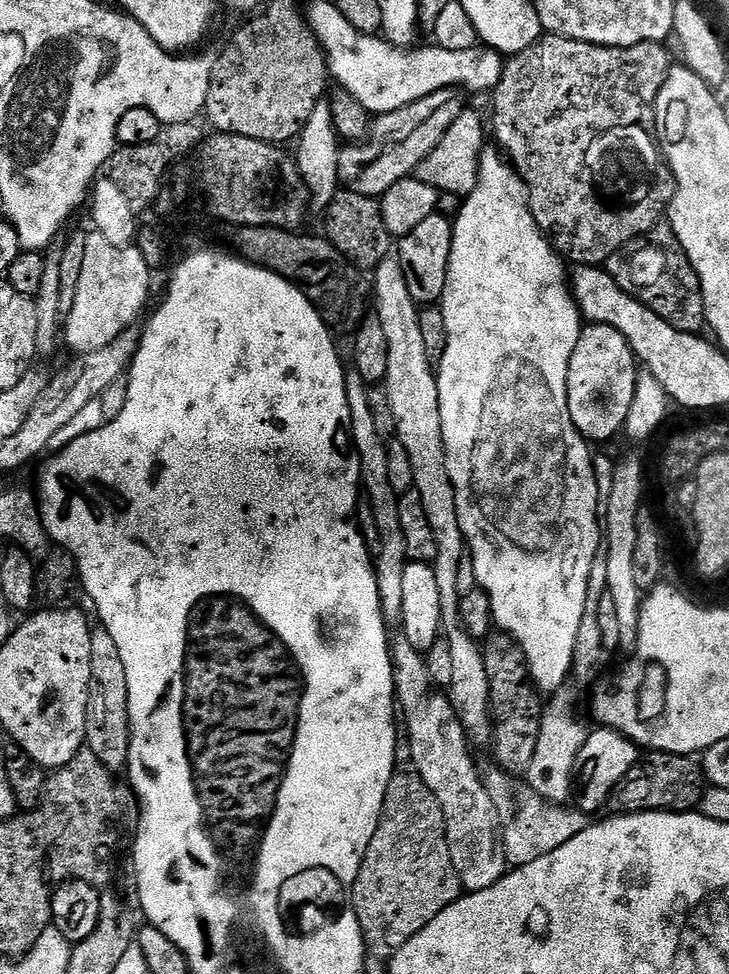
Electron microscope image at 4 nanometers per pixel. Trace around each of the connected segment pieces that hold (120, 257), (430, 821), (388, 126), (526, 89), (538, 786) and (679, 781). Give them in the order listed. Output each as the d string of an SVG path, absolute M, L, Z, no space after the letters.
M104 234L88 236L86 259L82 274L78 274L77 304L66 313L62 324L62 340L76 354L102 350L133 327L132 323L144 312L148 304L148 291L152 288L153 269L135 246L119 248L111 244Z
M414 770L397 771L392 777L390 786L386 790L386 798L384 799L384 809L380 815L378 822L378 830L374 830L374 838L370 842L370 846L364 855L364 861L360 867L358 878L352 884L350 899L352 907L356 910L356 916L360 920L361 926L364 927L364 938L369 945L372 944L389 944L392 950L401 948L404 943L414 934L422 931L426 925L431 922L435 916L442 914L442 910L446 910L446 906L450 906L454 901L460 899L462 895L462 885L458 874L454 870L454 866L450 862L450 846L448 845L448 835L446 834L446 822L442 814L442 806L438 806L438 798L434 798L434 794L430 790L430 786L426 786L426 782L422 782L422 778Z
M443 88L402 110L394 110L371 121L367 137L359 142L341 147L338 158L339 183L349 193L379 198L394 182L407 180L416 167L442 142L446 130L454 126L454 118L465 111L466 104L460 101L461 93L454 88Z
M545 35L531 44L526 50L515 53L505 63L504 73L498 86L491 93L492 120L490 116L490 132L496 135L495 143L499 151L506 154L520 179L524 181L528 203L536 225L541 232L552 241L561 257L573 260L576 266L600 266L611 261L612 256L623 244L628 244L645 232L652 231L665 219L666 213L676 196L676 179L668 168L660 145L653 135L654 109L656 99L668 77L670 61L663 43L635 44L629 48L603 48L601 44L587 44L581 40L571 40L565 36Z
M601 552L595 556L594 566L590 572L590 582L587 584L586 606L583 607L582 623L579 626L578 638L575 639L572 679L565 681L563 686L553 691L552 700L544 714L539 717L539 735L534 756L524 775L525 783L536 794L557 804L567 803L571 799L574 790L576 758L581 747L585 745L590 731L589 727L585 727L579 718L582 690L578 684L588 684L593 680L594 667L604 656L598 611L601 597L608 590L608 561L607 553Z
M652 752L649 764L641 763L631 768L612 791L610 808L616 814L633 812L690 812L699 809L700 800L706 791L704 770L695 764L692 756L672 756L668 752Z

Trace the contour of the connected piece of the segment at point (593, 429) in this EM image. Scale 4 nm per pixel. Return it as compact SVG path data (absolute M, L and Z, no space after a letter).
M589 323L581 331L568 371L568 413L585 440L608 440L625 427L630 402L634 402L638 361L632 347L605 324Z

